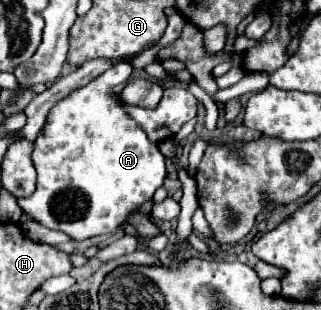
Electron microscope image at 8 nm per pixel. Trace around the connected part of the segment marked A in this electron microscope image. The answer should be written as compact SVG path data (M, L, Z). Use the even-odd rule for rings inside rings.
M130 64L112 66L108 72L92 80L86 88L72 92L68 98L60 100L48 112L48 120L40 130L40 136L36 138L32 150L32 162L38 172L36 192L24 200L18 200L22 210L28 212L36 222L54 230L62 230L74 240L110 234L126 220L132 210L150 200L154 192L164 184L166 162L162 152L158 150L158 144L150 142L140 126L136 126L136 122L126 116L126 112L112 98L114 88L128 82L130 74Z

